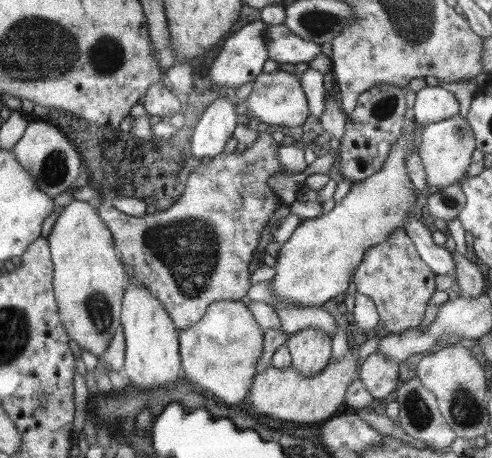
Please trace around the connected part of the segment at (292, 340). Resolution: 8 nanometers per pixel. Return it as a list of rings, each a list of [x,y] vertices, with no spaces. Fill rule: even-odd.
[[[318,328],[290,334],[285,345],[291,354],[291,368],[305,378],[320,374],[331,362],[331,338]]]

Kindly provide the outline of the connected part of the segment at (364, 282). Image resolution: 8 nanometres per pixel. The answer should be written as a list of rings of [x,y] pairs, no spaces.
[[[396,229],[386,241],[366,250],[351,279],[358,292],[374,301],[379,320],[384,322],[388,335],[392,335],[420,325],[426,306],[436,292],[436,275],[420,258],[406,231]]]

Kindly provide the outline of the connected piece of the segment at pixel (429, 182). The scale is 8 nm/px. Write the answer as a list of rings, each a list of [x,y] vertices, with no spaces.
[[[458,115],[425,125],[422,129],[419,154],[426,177],[426,189],[422,193],[428,193],[429,188],[441,189],[444,186],[457,184],[457,180],[461,180],[466,173],[475,149],[474,132],[467,118],[460,118]]]

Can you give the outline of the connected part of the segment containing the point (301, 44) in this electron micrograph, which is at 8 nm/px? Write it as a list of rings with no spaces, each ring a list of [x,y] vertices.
[[[283,25],[265,26],[266,52],[268,58],[282,64],[298,64],[310,62],[315,56],[322,53],[322,47],[316,42],[300,38],[287,30]]]

